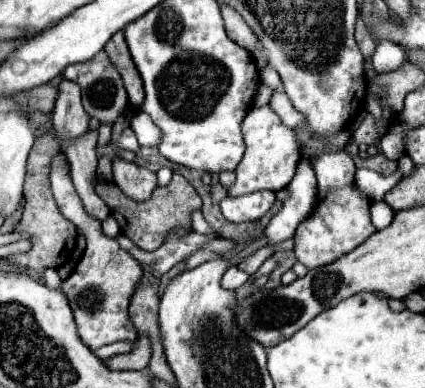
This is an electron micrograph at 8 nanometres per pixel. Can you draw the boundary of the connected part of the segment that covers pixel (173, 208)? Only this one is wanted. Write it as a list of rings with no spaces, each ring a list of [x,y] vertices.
[[[174,173],[172,181],[166,187],[158,187],[154,191],[154,197],[150,197],[148,201],[142,201],[142,203],[130,201],[130,197],[122,195],[122,191],[114,183],[100,183],[98,181],[96,191],[110,205],[110,213],[118,219],[122,233],[144,251],[154,251],[158,245],[162,245],[166,233],[172,231],[174,227],[178,227],[178,225],[190,227],[192,211],[202,207],[200,195],[180,173]]]

